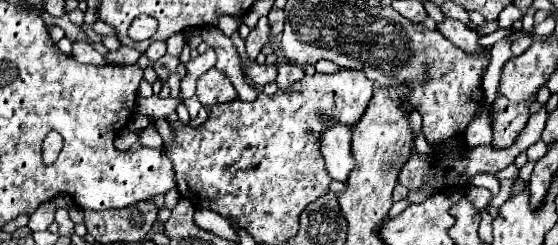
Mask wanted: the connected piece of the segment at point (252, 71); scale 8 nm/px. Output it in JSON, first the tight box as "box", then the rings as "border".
{"box":[238,46,276,88],"border":[[[240,46],[238,52],[240,52],[240,62],[242,62],[242,72],[244,72],[244,76],[246,76],[252,84],[256,84],[258,88],[262,88],[262,86],[266,86],[268,82],[274,82],[274,80],[276,80],[276,66],[258,64],[256,60],[250,60],[244,46]]]}

